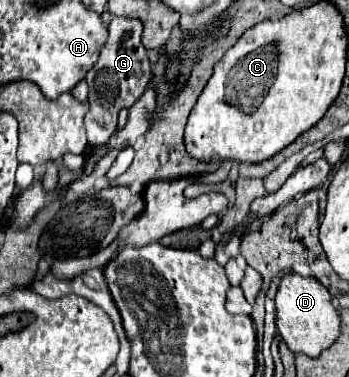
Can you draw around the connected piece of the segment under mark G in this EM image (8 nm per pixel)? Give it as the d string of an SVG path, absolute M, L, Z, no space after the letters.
M115 17L109 23L109 39L103 47L103 53L99 55L99 61L89 69L85 81L89 85L89 113L85 115L85 129L87 139L91 147L107 143L107 137L117 127L117 113L123 107L131 107L147 87L151 79L151 61L147 55L147 49L141 45L141 33L143 25L139 19L131 17Z

